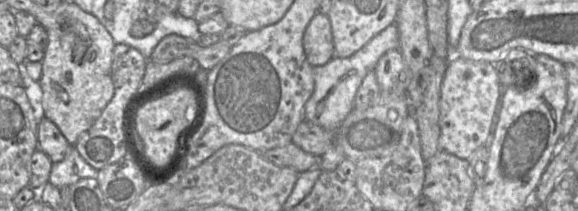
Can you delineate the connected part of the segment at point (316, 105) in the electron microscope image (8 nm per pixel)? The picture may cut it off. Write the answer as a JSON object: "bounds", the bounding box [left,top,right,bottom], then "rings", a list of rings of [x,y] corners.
{"bounds":[305,24,399,130],"rings":[[[390,24],[374,36],[366,45],[345,58],[334,57],[322,66],[313,66],[314,91],[305,104],[305,120],[315,123],[325,130],[336,130],[354,108],[356,92],[368,72],[374,70],[383,54],[399,49],[399,33],[396,24]]]}

